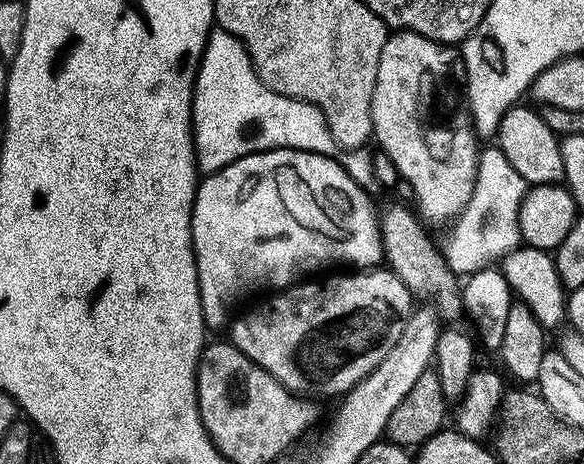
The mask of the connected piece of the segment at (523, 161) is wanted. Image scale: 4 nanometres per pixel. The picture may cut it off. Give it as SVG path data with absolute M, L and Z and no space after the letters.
M525 105L513 106L502 116L495 135L495 146L529 186L555 186L564 183L565 169L558 131L544 117L540 118L532 110L532 105Z

